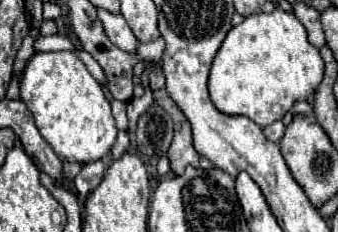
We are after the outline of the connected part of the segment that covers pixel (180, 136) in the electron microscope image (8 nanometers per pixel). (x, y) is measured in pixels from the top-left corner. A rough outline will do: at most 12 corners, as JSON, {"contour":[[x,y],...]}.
{"contour":[[157,89],[155,103],[169,113],[175,137],[167,153],[171,171],[187,165],[211,169],[213,163],[193,149],[189,121],[167,91]]}

